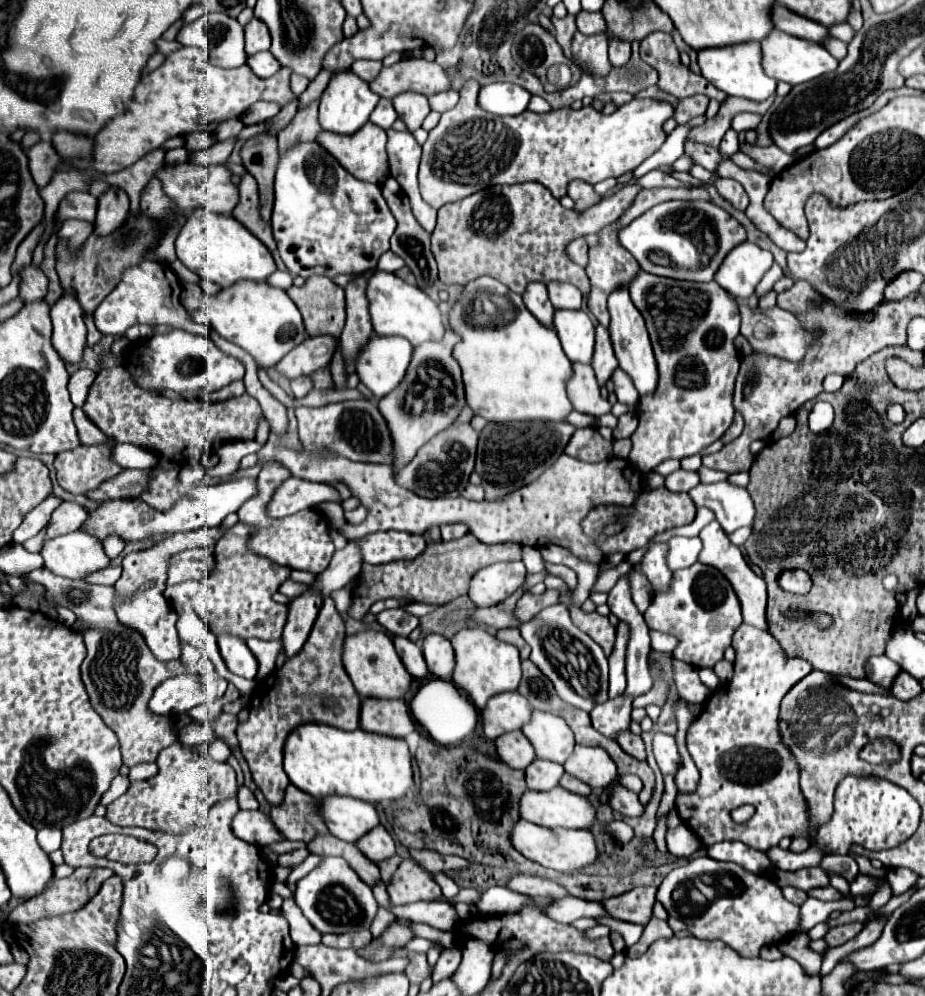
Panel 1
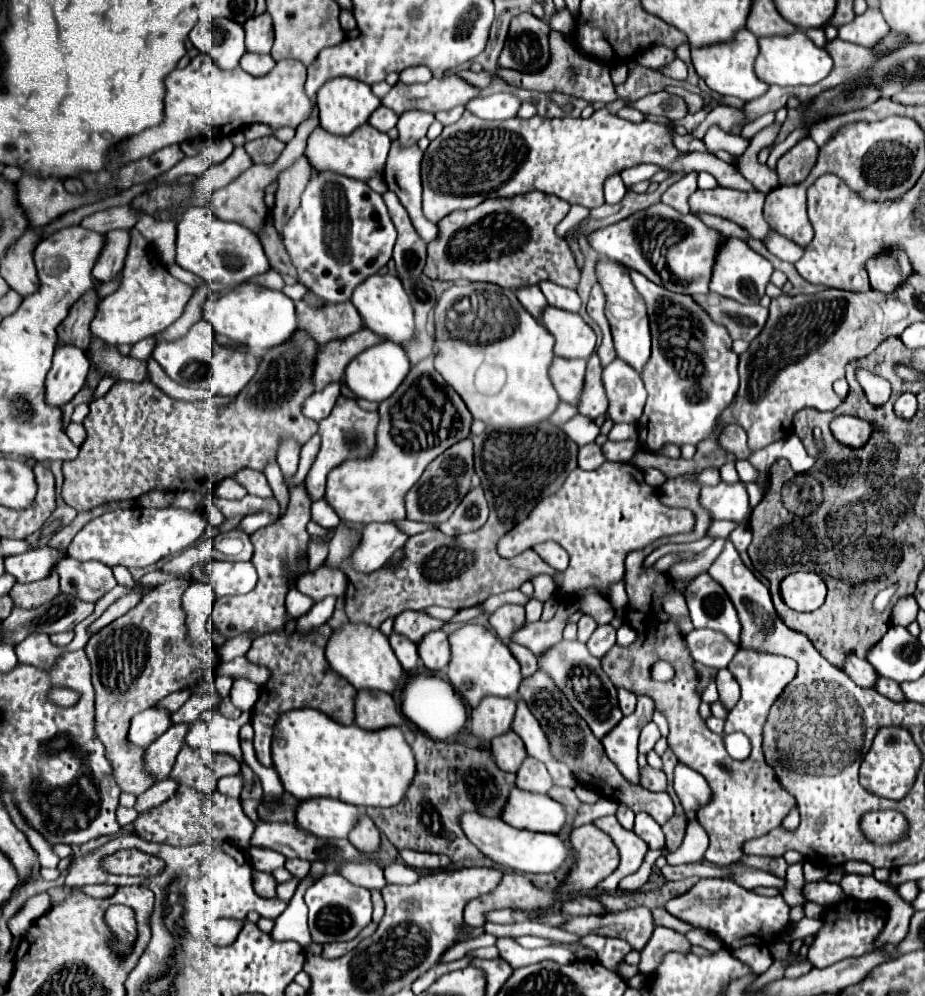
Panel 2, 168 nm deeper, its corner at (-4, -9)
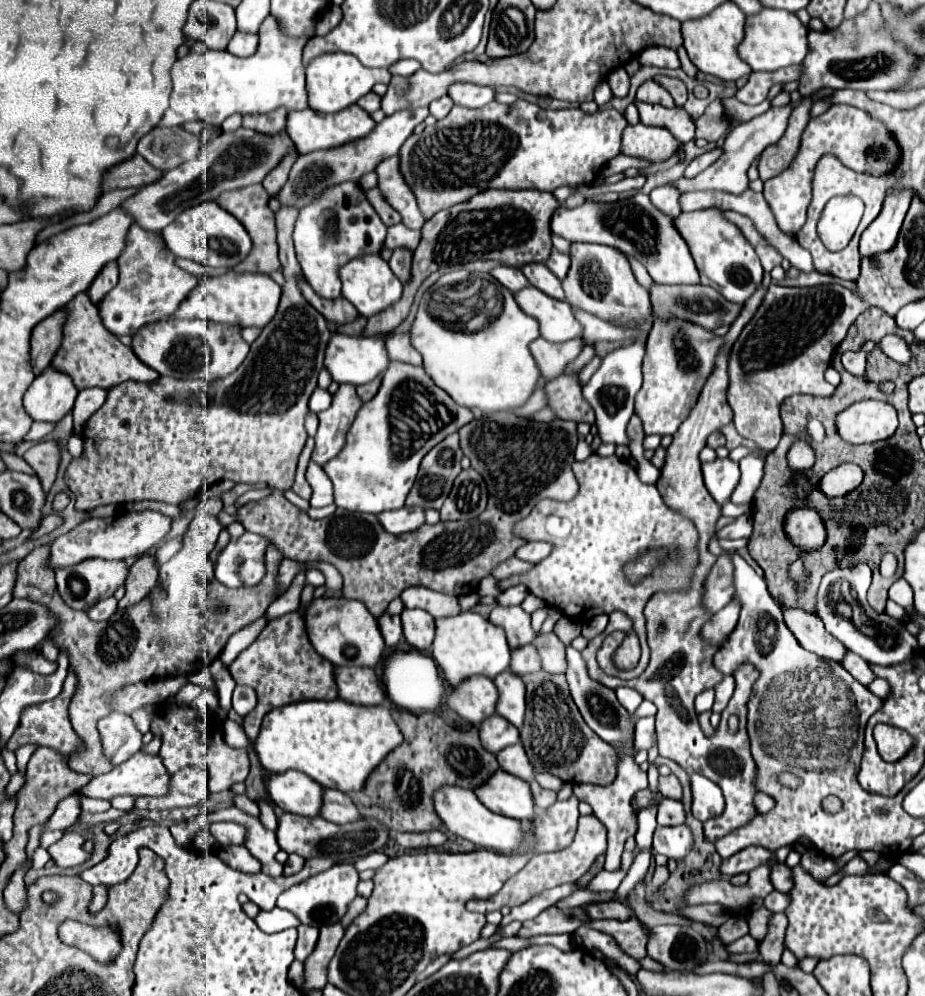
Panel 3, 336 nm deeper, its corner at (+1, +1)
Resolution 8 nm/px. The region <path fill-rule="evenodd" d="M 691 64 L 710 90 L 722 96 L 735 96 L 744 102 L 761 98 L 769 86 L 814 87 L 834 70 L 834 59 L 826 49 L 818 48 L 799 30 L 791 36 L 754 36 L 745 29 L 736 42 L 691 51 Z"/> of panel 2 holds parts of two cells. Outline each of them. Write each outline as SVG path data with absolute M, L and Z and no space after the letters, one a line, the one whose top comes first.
M745 29L737 35L736 42L717 44L715 47L691 51L691 64L710 90L722 96L735 96L744 102L761 98L769 85L756 76L754 63L760 51L758 37Z
M799 30L791 36L760 37L760 51L754 63L756 76L769 86L814 87L821 83L834 70L834 59L826 49L818 48Z

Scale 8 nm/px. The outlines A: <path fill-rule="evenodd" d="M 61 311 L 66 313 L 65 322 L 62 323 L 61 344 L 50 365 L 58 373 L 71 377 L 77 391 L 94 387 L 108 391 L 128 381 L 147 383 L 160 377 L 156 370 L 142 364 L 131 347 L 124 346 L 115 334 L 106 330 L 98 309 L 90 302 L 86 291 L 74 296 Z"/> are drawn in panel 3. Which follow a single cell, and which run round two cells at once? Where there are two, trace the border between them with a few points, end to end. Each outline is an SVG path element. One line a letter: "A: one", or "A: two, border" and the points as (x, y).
A: one

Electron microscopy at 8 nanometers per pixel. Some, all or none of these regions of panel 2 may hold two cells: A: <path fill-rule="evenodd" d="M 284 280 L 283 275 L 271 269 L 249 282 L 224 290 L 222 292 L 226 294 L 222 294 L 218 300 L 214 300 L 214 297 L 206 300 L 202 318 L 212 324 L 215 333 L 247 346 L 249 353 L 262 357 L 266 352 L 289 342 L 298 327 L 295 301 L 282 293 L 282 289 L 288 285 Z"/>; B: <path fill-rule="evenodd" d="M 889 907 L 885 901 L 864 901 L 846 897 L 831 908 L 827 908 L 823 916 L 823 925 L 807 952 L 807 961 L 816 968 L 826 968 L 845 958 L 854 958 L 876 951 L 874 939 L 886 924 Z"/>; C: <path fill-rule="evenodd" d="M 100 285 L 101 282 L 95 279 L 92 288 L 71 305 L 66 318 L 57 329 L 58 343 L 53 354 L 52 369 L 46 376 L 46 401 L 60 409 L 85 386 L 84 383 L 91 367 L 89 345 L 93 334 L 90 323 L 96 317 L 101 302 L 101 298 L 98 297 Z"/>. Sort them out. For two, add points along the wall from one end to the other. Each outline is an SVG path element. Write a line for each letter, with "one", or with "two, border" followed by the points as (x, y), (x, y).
A: two, border (251, 281), (266, 287), (281, 291)
B: one
C: two, border (57, 345), (59, 343), (73, 342), (79, 347), (88, 350)

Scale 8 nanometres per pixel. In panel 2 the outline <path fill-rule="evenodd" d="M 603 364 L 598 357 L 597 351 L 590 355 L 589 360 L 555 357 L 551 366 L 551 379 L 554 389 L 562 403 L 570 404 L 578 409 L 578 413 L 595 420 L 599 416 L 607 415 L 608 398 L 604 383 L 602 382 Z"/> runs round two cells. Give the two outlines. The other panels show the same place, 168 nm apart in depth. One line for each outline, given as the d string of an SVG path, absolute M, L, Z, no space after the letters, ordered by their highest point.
M597 351L587 360L585 373L585 391L582 393L581 404L577 407L578 413L595 420L599 416L607 415L608 398L602 382L603 364Z
M555 357L551 366L551 379L562 403L578 407L585 391L587 360Z

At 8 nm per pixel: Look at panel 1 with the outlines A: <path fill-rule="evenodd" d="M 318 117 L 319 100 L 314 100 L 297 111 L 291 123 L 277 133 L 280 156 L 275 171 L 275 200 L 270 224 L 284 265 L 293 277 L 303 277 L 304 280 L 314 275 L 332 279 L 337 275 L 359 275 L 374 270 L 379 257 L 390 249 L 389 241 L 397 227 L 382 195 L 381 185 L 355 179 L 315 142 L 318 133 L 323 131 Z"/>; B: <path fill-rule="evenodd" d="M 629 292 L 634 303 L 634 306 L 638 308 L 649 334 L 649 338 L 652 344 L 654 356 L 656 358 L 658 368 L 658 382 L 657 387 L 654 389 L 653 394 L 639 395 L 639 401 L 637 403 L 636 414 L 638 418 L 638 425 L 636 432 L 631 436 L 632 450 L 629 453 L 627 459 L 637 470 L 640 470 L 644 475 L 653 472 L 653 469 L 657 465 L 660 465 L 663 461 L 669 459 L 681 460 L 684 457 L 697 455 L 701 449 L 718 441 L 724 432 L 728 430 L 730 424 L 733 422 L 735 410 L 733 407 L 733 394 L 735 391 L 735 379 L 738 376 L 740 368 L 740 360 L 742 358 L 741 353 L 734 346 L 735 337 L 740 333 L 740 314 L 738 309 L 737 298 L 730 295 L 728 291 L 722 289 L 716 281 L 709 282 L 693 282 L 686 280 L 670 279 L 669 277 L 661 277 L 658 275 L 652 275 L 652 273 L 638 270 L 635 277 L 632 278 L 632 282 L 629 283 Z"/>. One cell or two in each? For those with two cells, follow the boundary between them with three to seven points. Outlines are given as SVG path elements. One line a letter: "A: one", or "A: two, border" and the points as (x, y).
A: two, border (314, 141), (298, 143), (289, 147), (280, 155)
B: one

